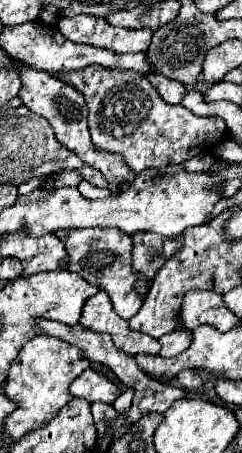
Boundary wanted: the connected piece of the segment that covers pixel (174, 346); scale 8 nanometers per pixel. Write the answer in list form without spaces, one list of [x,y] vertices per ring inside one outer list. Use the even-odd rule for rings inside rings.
[[[175,329],[173,333],[167,333],[159,339],[161,343],[161,357],[175,357],[179,353],[183,353],[189,345],[191,345],[191,331],[187,329]]]

